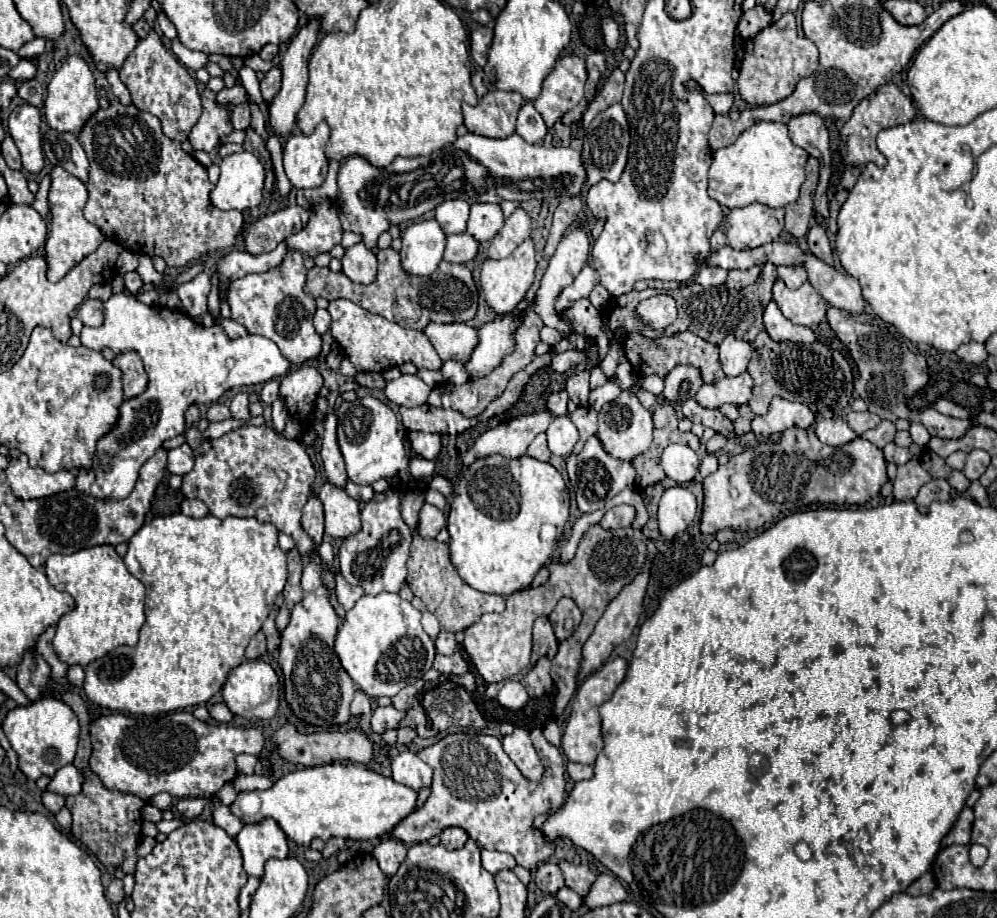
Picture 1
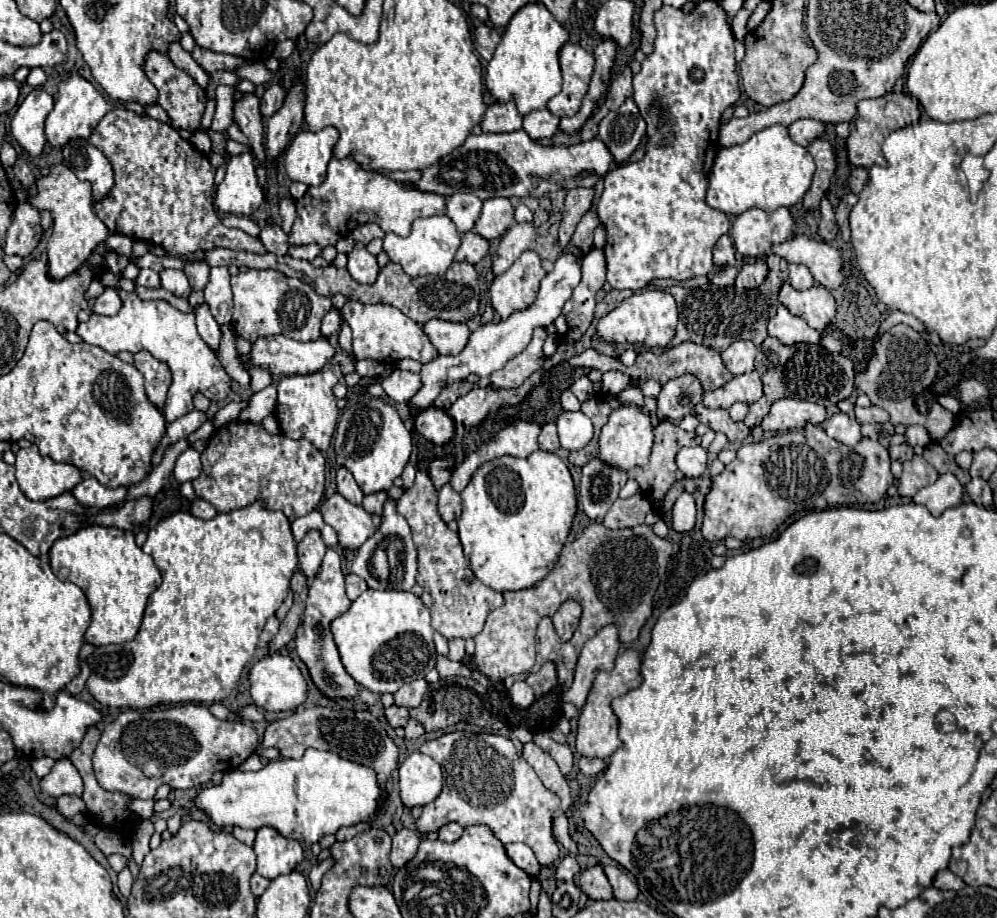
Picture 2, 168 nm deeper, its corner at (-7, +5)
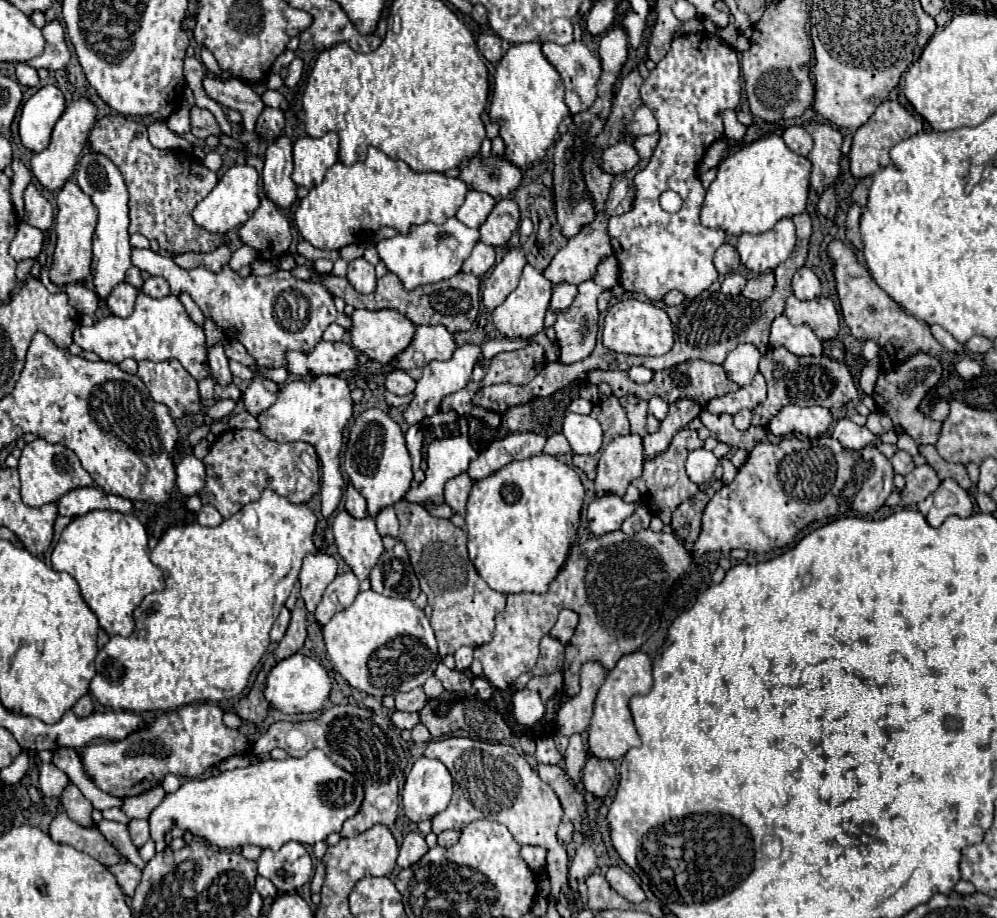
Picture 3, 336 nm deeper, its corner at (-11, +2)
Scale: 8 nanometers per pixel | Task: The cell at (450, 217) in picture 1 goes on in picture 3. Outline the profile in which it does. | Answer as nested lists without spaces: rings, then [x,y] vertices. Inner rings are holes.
[[[470,190],[466,194],[466,200],[460,206],[456,218],[460,222],[464,222],[466,226],[470,226],[470,228],[478,228],[488,218],[488,214],[492,212],[494,204],[496,204],[496,198],[492,198],[490,194],[484,194],[484,192],[478,192],[478,190]]]

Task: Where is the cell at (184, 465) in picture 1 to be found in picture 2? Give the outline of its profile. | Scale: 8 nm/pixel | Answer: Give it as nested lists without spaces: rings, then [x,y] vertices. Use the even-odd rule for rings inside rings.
[[[188,447],[186,451],[182,451],[176,459],[176,467],[174,467],[174,477],[178,483],[184,481],[192,481],[200,475],[202,463],[200,463],[200,453],[194,447]]]

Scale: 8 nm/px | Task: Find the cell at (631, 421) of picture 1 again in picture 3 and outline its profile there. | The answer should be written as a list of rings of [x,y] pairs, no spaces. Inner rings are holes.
[[[638,434],[614,438],[598,462],[596,496],[616,494],[624,496],[628,484],[642,474],[642,438]]]

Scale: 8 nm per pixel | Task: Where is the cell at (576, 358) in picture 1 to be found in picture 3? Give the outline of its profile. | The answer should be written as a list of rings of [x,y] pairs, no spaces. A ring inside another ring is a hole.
[[[688,360],[688,362],[682,362],[678,366],[672,366],[672,368],[666,368],[666,370],[660,370],[654,374],[652,382],[648,384],[636,384],[628,378],[628,372],[622,370],[608,370],[608,372],[602,372],[602,370],[594,370],[590,372],[588,380],[592,384],[610,384],[612,388],[612,394],[614,396],[626,396],[626,394],[632,394],[632,396],[638,396],[642,400],[650,400],[652,396],[660,396],[662,400],[666,400],[668,404],[680,400],[680,398],[690,398],[694,402],[698,402],[700,406],[706,406],[712,398],[716,396],[724,396],[724,394],[730,394],[730,392],[736,392],[740,386],[736,382],[732,382],[724,368],[720,364],[710,364],[710,362],[704,362],[704,360]]]

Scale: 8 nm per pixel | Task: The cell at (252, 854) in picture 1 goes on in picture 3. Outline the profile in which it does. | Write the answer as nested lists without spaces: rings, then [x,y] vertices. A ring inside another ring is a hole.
[[[286,842],[278,852],[262,850],[258,874],[268,878],[278,892],[290,892],[310,882],[314,870],[308,850],[300,842]]]

